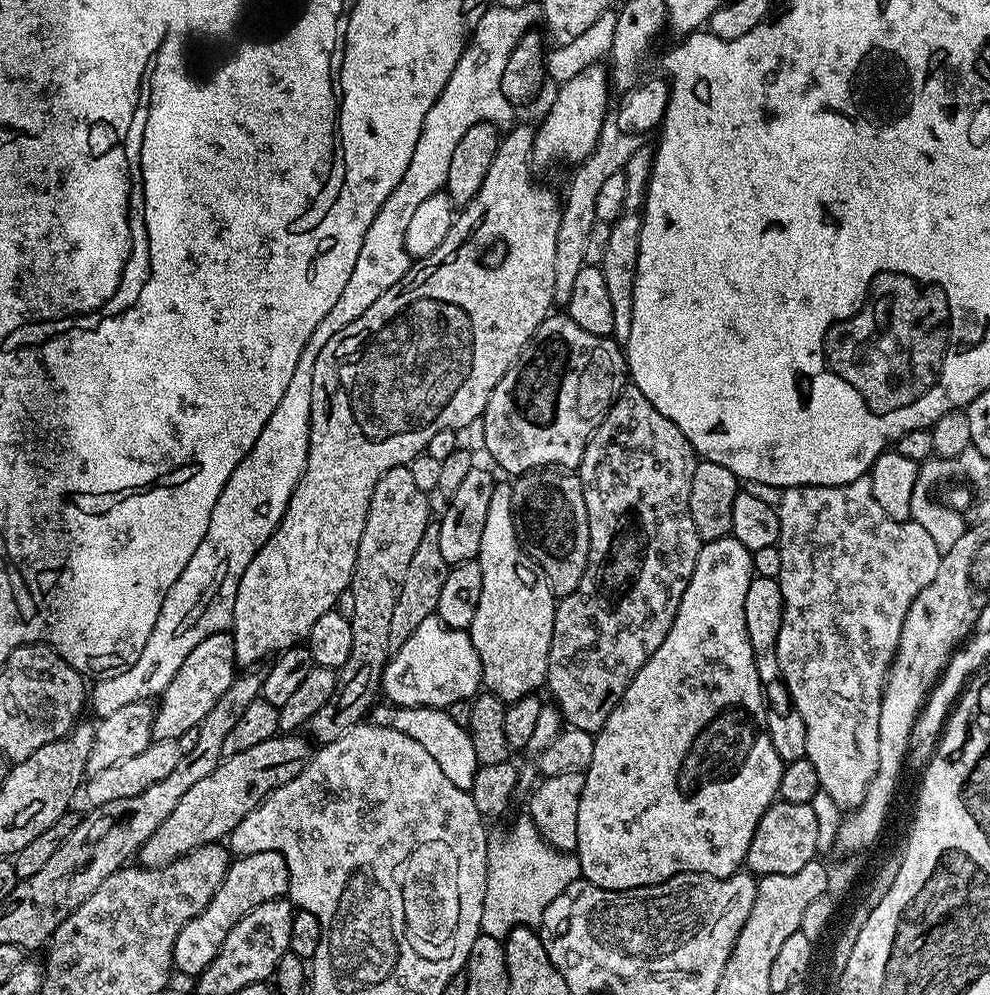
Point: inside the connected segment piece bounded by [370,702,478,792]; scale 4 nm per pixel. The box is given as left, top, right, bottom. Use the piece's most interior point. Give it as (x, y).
(449, 744)

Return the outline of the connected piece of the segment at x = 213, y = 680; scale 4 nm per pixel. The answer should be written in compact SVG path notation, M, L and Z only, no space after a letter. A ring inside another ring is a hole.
M231 631L215 632L202 638L202 642L198 642L198 646L194 646L194 650L186 654L186 662L182 662L170 686L166 686L166 690L158 697L158 703L155 705L153 740L179 740L186 730L200 727L203 719L217 705L218 698L222 698L226 690L230 689L237 675L238 665Z

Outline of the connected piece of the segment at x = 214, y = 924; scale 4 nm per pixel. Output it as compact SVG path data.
M249 852L233 859L228 866L226 878L222 878L222 886L210 898L206 910L202 914L190 918L186 926L178 934L174 942L174 958L172 959L177 973L185 972L189 978L195 978L214 962L218 950L222 950L222 942L226 942L226 934L254 910L254 906L262 906L262 902L270 902L287 897L290 892L288 867L280 852Z

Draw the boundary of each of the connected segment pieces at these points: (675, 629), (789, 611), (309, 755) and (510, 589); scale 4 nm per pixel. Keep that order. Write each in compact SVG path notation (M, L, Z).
M731 534L717 540L703 541L698 550L698 562L694 562L694 574L686 586L686 594L682 594L682 602L678 602L678 614L674 618L674 626L670 626L670 634L666 634L662 646L658 646L658 650L650 654L646 666L642 666L642 670L634 674L634 682L630 682L626 694L622 694L618 706L614 706L610 718L606 718L599 732L595 733L593 757L584 772L582 802L578 802L578 842L575 850L575 856L581 864L581 877L589 884L606 890L625 892L631 888L660 884L678 872L732 876L741 871L742 865L747 861L750 838L754 838L754 830L762 814L766 814L766 810L776 803L780 795L785 765L778 750L774 750L774 742L770 742L770 709L764 705L766 684L760 679L754 650L750 646L750 634L746 634L746 590L750 590L753 575L752 553Z
M871 475L859 476L854 482L843 484L842 486L798 486L797 488L786 488L781 491L780 502L778 505L780 513L780 557L782 558L782 570L779 574L780 589L782 590L782 602L784 609L782 610L782 626L778 630L778 646L776 647L776 668L778 676L784 679L784 688L788 691L788 696L792 699L795 715L802 718L804 723L804 733L806 734L806 750L805 757L810 762L810 766L814 766L814 771L818 774L818 782L820 790L826 791L830 797L834 798L834 802L842 810L851 810L857 808L862 802L862 798L866 794L866 790L870 786L870 782L876 777L878 770L878 714L880 713L880 703L882 702L882 694L884 693L884 679L888 676L888 667L892 665L892 659L896 653L898 646L898 638L902 634L902 622L906 618L906 610L910 610L910 602L914 602L914 598L918 598L918 594L922 594L922 590L926 590L926 586L930 586L930 582L934 580L934 574L938 574L938 566L940 565L941 554L938 552L934 541L922 526L911 520L895 520L886 514L886 510L882 510L882 506L878 506L878 502L874 499L874 490L872 489Z
M277 734L266 738L266 742L258 742L258 746L250 750L242 750L242 754L223 757L206 778L201 778L186 790L182 802L174 806L174 814L170 814L170 818L150 834L138 853L139 863L146 868L161 868L198 846L215 844L231 836L234 826L242 822L247 812L257 808L275 788L304 772L313 758L314 748L301 736Z
M497 483L490 498L490 510L486 510L486 530L482 530L482 546L478 559L482 566L482 598L478 598L478 610L474 610L470 635L482 666L480 679L483 687L495 694L499 700L521 700L523 696L531 696L545 687L558 600L553 596L543 572L524 551L518 535L518 516L512 506L511 483Z

